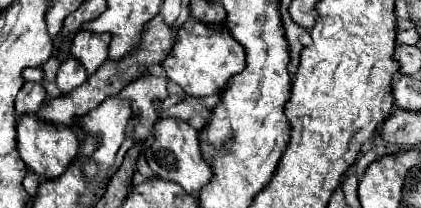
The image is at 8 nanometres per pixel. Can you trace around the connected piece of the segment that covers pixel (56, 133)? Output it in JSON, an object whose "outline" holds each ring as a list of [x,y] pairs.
{"outline":[[[25,115],[17,123],[17,149],[27,169],[31,169],[41,179],[55,179],[79,157],[79,139],[73,129],[67,129],[63,125],[55,127],[51,123],[41,123],[33,115]]]}

